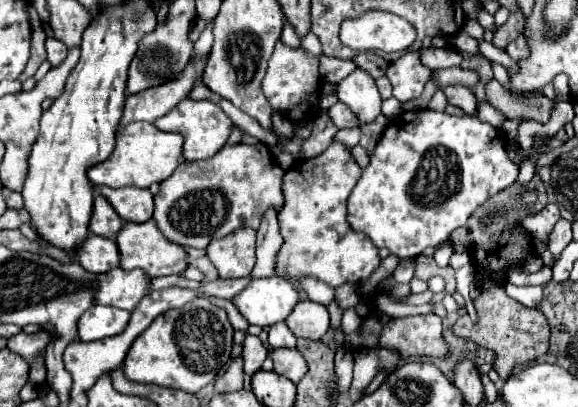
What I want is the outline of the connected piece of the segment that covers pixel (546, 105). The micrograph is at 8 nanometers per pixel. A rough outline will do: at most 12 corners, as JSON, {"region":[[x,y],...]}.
{"region":[[496,79],[486,83],[488,103],[506,119],[546,123],[548,97],[518,97]]}

